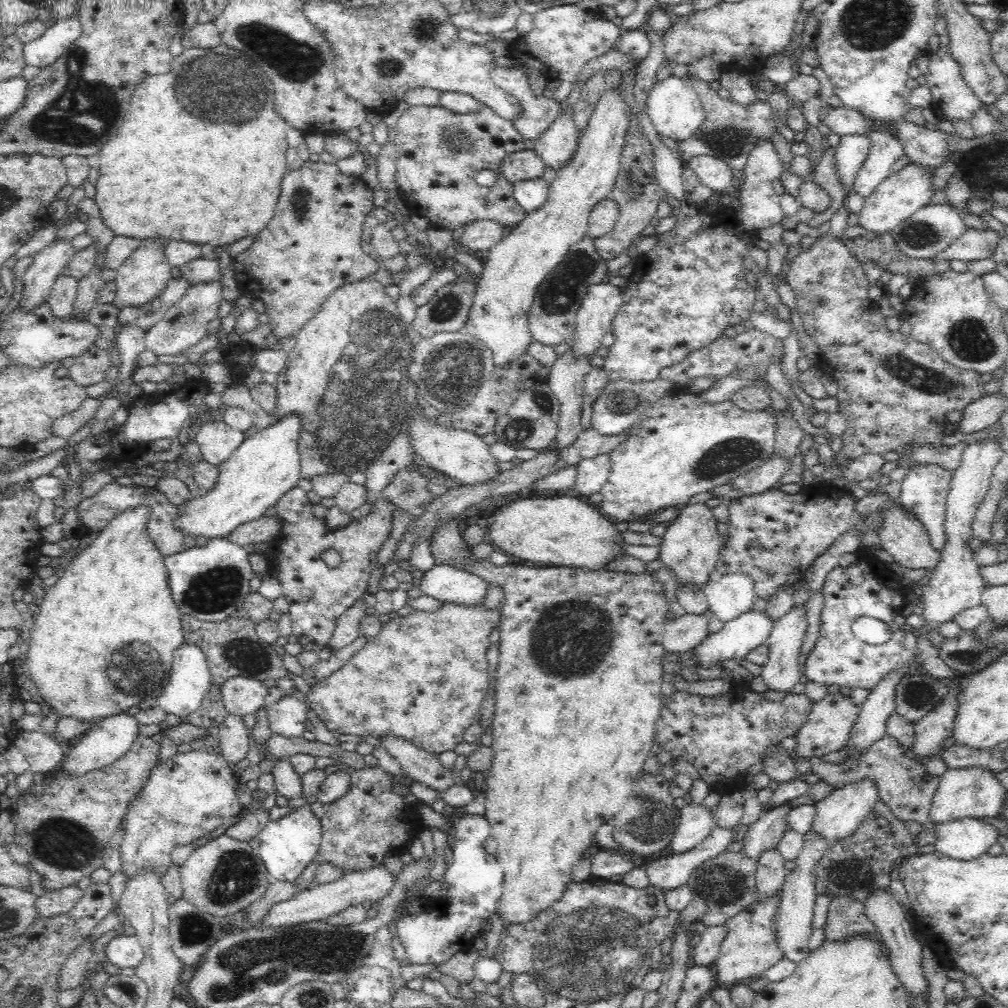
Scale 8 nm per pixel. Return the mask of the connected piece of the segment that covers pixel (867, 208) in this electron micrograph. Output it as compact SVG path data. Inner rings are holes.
M910 162L897 173L892 173L882 180L874 188L874 192L870 192L870 196L864 198L862 208L858 213L858 225L876 235L888 233L910 218L914 212L926 206L934 191L932 175L926 169Z

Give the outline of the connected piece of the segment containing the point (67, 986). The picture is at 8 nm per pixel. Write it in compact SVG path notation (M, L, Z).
M88 938L70 953L56 978L56 991L70 990L80 986L82 975L87 970L87 962L92 961L92 943Z

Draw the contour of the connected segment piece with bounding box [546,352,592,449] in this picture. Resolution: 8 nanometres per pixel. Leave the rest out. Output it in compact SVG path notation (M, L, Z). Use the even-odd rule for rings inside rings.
M566 352L557 358L551 365L551 371L546 379L559 403L558 423L556 436L552 447L566 448L576 442L578 435L583 431L581 425L581 411L583 404L584 376L588 374L592 363L590 359L581 358L574 361L572 352Z

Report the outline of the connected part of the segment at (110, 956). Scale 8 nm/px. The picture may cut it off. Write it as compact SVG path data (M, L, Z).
M116 935L106 944L104 953L108 962L119 969L135 969L143 958L141 944L134 935Z

